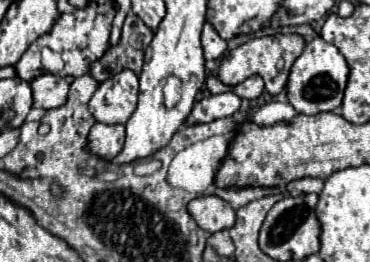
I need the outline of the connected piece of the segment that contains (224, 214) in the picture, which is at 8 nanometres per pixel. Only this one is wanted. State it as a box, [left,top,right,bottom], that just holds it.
[188,196,236,234]

